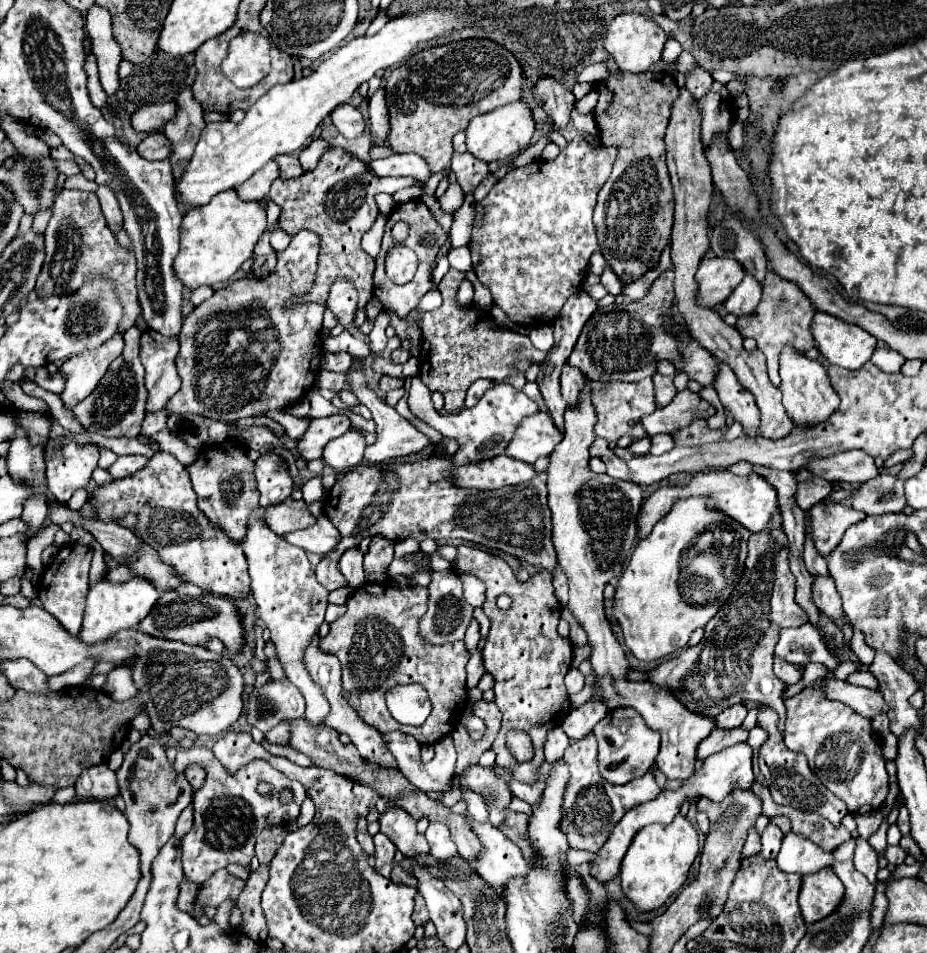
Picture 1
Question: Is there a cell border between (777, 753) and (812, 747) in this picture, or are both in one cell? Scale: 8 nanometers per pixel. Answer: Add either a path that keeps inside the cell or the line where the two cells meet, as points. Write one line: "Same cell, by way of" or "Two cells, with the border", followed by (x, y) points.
Two cells, with the border (783, 731), (783, 739), (786, 746), (791, 751), (801, 752), (803, 755), (806, 755), (812, 772), (824, 783), (824, 786), (830, 792), (837, 796)

